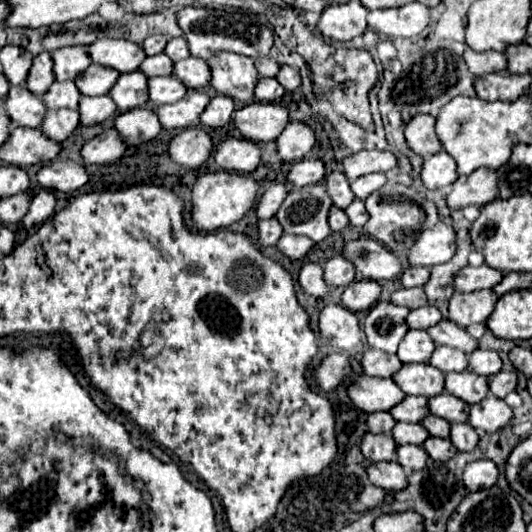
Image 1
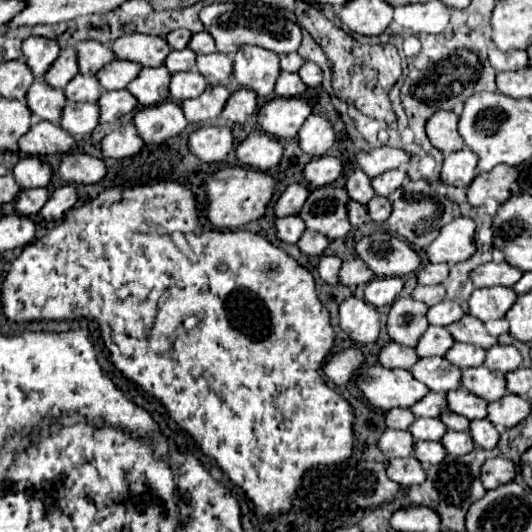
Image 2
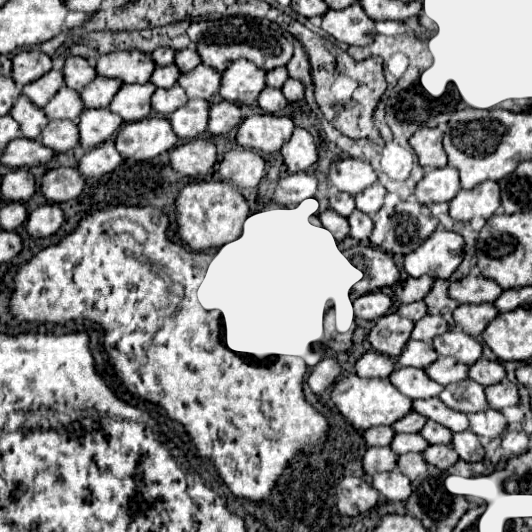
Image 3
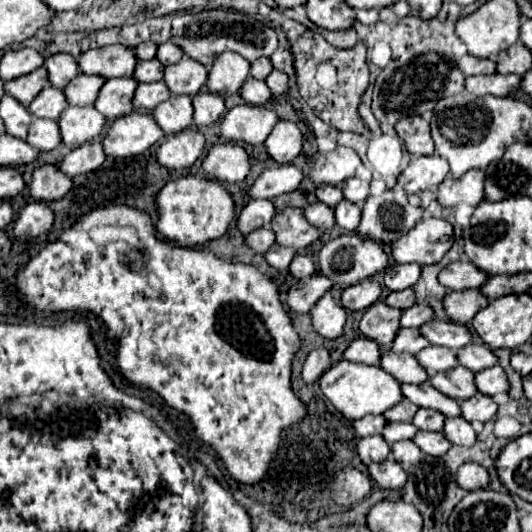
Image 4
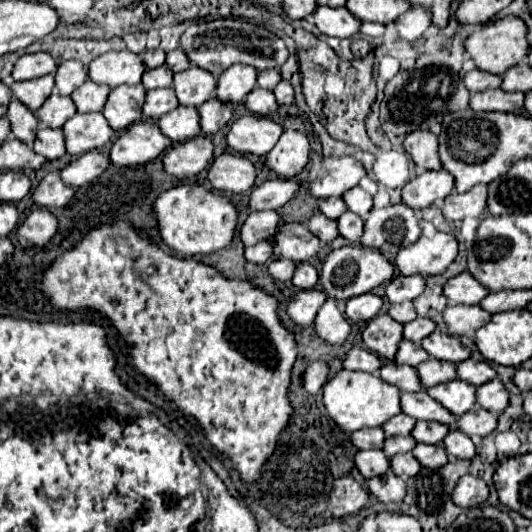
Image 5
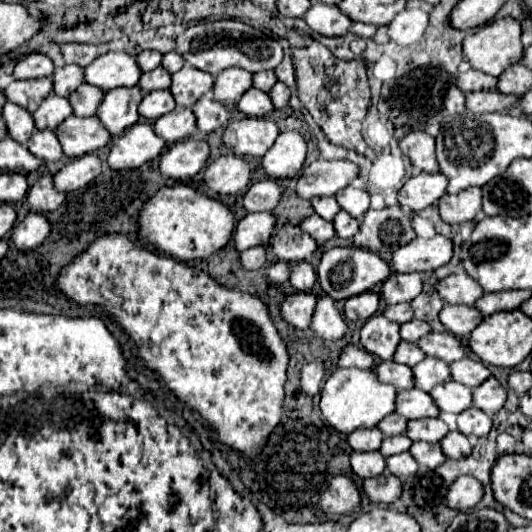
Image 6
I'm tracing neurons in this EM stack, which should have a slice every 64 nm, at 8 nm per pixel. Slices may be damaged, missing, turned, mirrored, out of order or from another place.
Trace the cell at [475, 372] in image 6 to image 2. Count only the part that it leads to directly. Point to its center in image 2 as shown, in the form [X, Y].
[505, 359]

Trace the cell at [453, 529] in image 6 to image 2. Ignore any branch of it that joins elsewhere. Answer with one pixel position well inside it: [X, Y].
[505, 525]

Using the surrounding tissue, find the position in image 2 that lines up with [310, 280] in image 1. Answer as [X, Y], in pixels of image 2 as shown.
[335, 274]

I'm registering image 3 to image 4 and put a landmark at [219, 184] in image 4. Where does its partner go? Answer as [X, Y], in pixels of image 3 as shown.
[228, 192]

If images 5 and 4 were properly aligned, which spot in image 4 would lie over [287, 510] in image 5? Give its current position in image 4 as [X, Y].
[285, 500]

